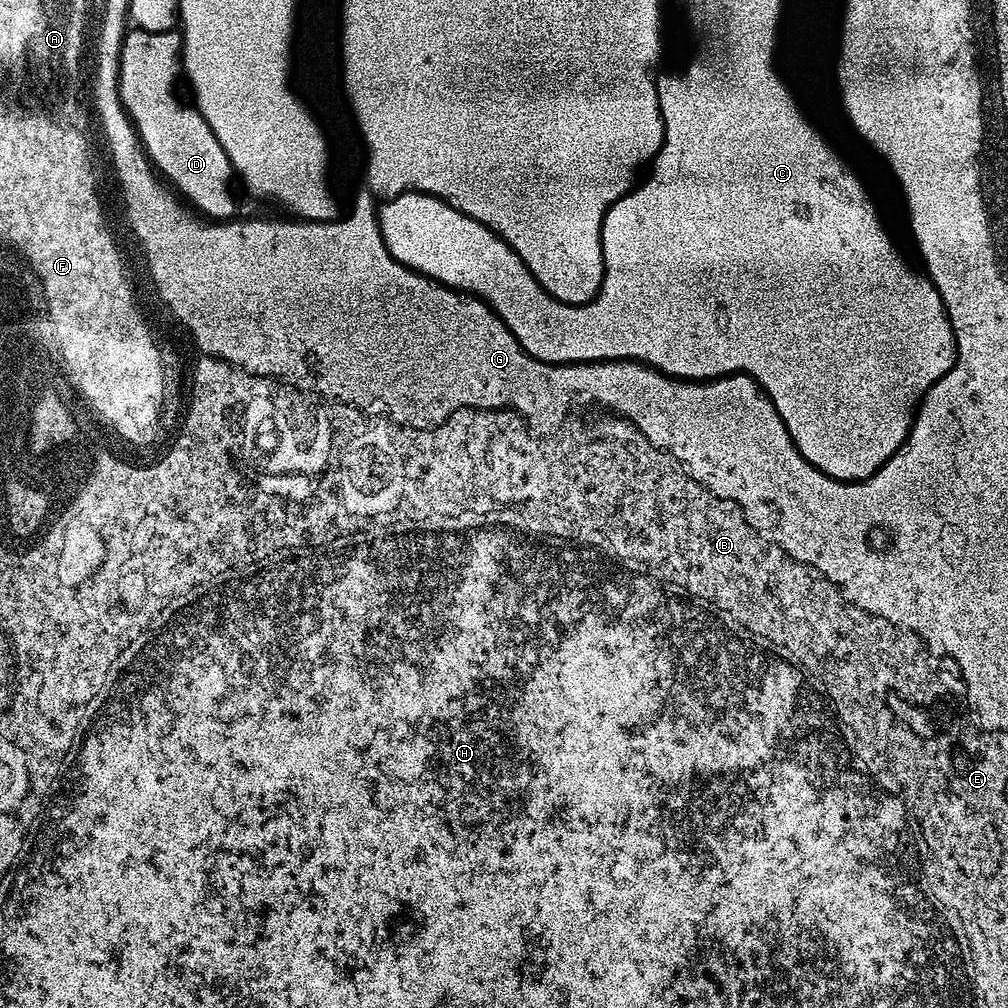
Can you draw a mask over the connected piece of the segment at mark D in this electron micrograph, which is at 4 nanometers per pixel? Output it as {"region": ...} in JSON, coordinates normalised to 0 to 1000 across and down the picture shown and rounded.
{"region":[[[149,77],[149,87],[120,86],[119,97],[131,124],[139,134],[139,142],[151,166],[156,169],[171,166],[170,186],[184,203],[210,218],[226,218],[235,213],[230,195],[232,172],[216,137],[208,129],[197,110],[182,107],[171,92],[172,79]]]}

